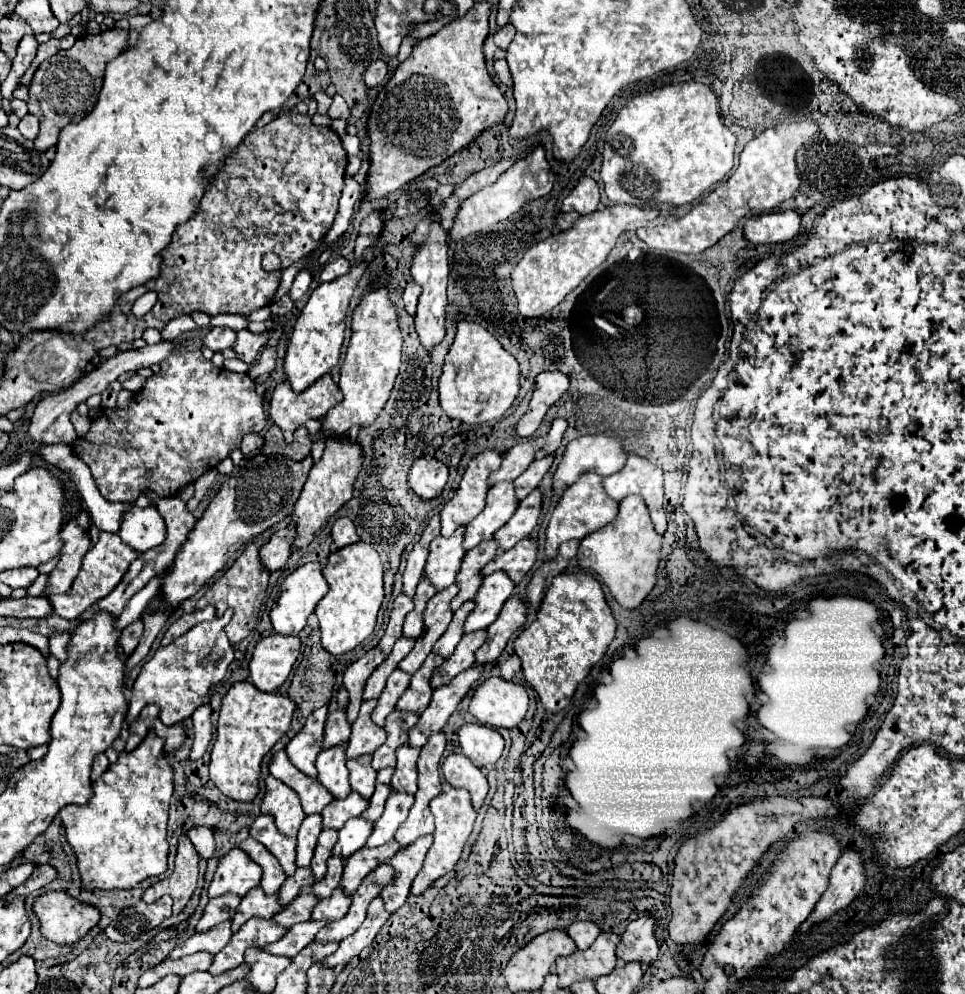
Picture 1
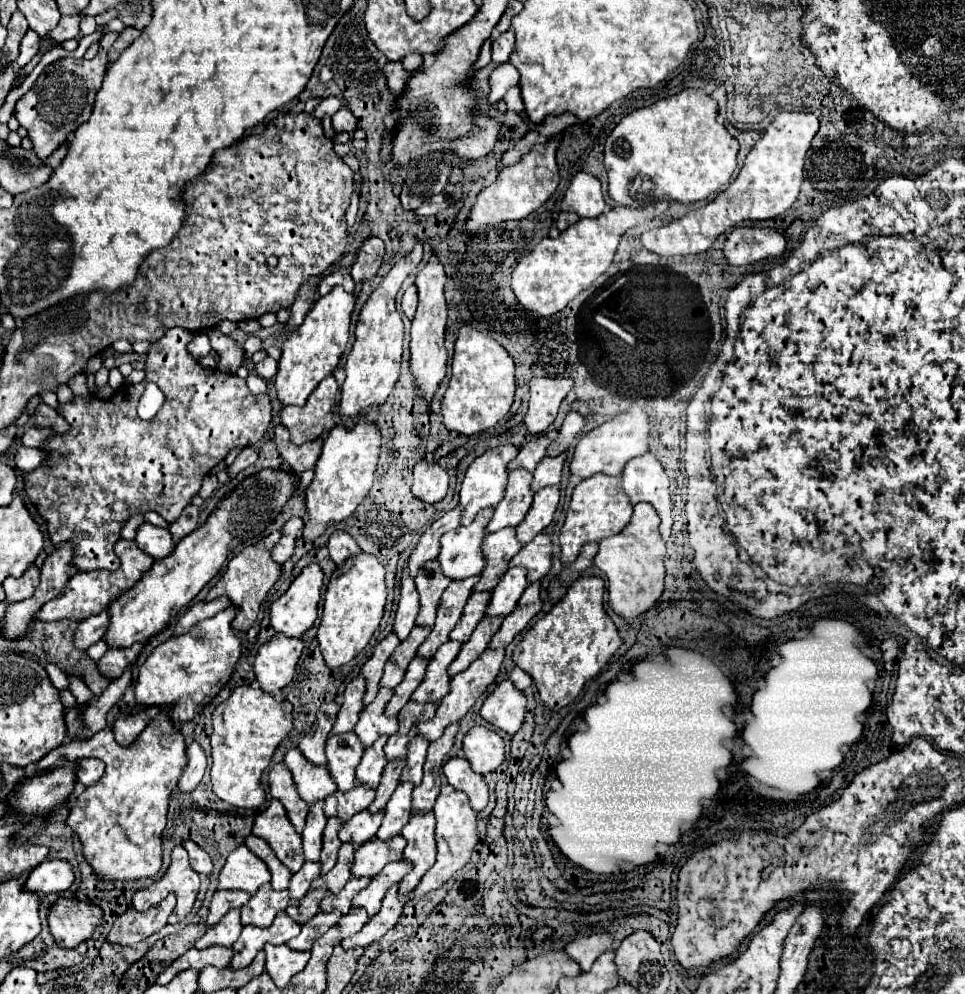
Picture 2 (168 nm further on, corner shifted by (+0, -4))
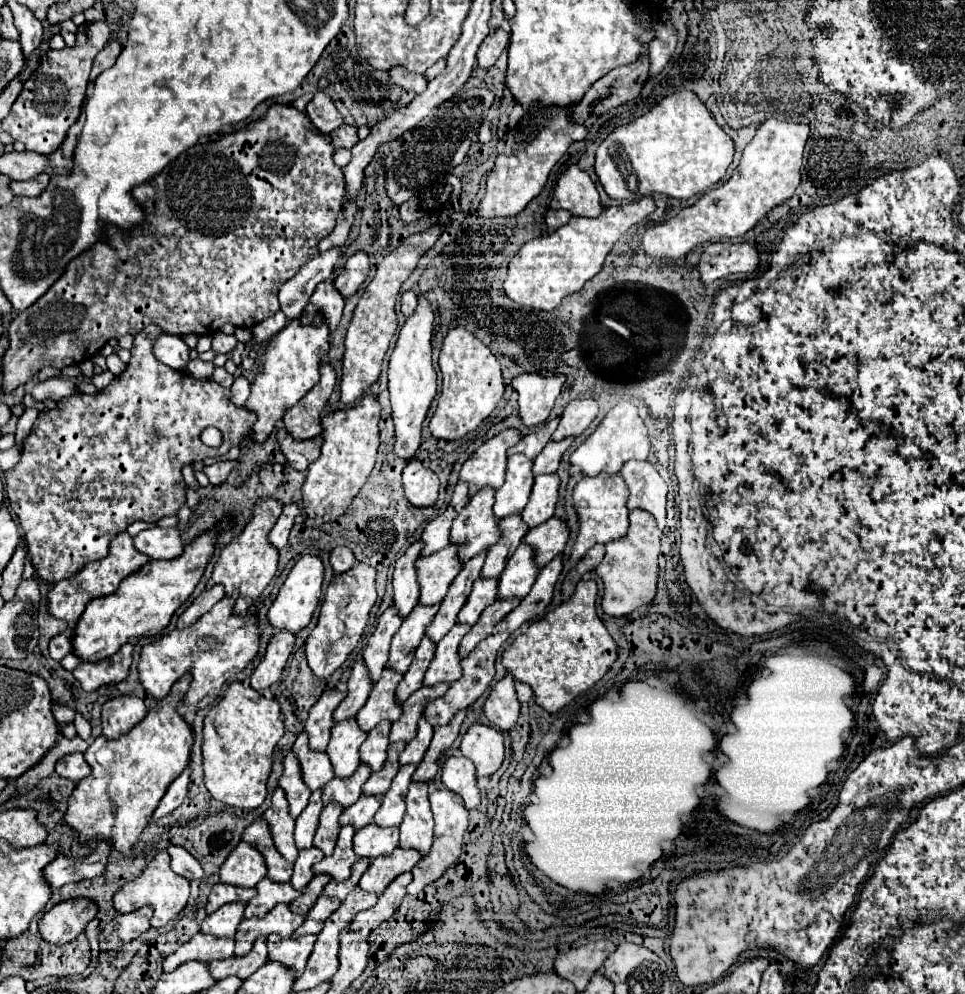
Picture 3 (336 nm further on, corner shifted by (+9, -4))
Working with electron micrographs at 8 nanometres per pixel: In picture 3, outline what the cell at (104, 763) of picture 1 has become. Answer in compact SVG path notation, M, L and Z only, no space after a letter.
M74 752L74 754L66 754L56 762L56 774L74 782L80 782L82 778L86 778L90 774L90 766L84 760L82 752Z

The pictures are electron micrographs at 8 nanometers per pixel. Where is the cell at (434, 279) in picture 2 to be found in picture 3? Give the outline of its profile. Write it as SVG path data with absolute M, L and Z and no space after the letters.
M420 294L420 304L416 312L406 320L406 324L400 330L396 348L390 356L390 370L388 370L388 390L390 390L390 402L392 402L392 422L394 422L394 454L400 460L410 462L420 448L420 432L422 432L422 422L426 418L426 412L436 396L436 372L432 368L432 348L430 348L430 338L432 338L432 322L434 322L434 312L430 304L424 300Z

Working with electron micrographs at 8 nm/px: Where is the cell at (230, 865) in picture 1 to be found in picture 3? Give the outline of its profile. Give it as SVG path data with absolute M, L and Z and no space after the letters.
M240 842L220 870L220 882L242 888L254 888L262 878L266 878L266 860L248 842Z

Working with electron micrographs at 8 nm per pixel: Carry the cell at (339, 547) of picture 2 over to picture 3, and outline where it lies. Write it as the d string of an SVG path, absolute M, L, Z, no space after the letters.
M338 546L338 548L330 554L330 564L332 564L332 568L334 568L336 574L342 574L342 572L350 570L350 568L354 566L354 562L356 562L354 554L352 554L350 550L342 548L342 546Z

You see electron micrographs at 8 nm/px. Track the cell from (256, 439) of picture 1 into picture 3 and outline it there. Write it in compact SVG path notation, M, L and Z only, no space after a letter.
M214 462L214 464L210 464L210 466L204 466L202 472L208 476L210 484L218 486L218 484L222 484L222 482L228 478L230 470L232 470L236 464L238 464L238 462Z

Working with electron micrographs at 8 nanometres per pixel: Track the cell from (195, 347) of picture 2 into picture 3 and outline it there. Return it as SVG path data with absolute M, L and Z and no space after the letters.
M162 334L156 342L154 342L154 356L158 362L176 368L176 370L184 370L188 360L190 360L190 348L182 342L180 336L172 336L172 334Z

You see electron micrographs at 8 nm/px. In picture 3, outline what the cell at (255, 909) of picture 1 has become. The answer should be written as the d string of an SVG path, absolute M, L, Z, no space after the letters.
M264 878L258 882L258 896L252 898L246 906L246 918L262 918L264 914L268 914L276 904L280 902L292 902L296 900L302 892L294 890L290 882L274 882L270 878Z

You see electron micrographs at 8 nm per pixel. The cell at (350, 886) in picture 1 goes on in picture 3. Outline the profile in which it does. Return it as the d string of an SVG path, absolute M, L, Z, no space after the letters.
M376 824L364 826L354 834L354 852L358 858L376 858L380 854L390 854L398 846L398 826L382 828Z

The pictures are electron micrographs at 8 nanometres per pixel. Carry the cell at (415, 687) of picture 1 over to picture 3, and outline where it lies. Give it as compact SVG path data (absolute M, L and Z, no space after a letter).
M456 624L440 642L434 654L434 660L430 662L426 676L424 676L424 686L434 686L438 682L456 682L462 676L462 666L460 666L460 656L458 656L458 644L464 638L464 634L470 632L468 624Z

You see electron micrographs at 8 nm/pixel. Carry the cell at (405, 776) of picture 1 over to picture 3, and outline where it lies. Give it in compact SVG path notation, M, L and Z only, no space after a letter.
M420 718L418 720L418 734L414 740L410 740L404 748L404 752L400 754L400 764L420 764L420 760L424 758L428 746L430 746L430 740L432 740L432 734L434 734L434 728L424 720Z

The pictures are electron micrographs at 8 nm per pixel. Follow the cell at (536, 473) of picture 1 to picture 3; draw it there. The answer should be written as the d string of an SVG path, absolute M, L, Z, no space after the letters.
M568 436L564 440L558 440L558 442L550 440L546 444L546 448L534 458L534 468L532 468L534 476L538 476L538 474L554 474L558 470L562 454L574 444L574 440L576 438L572 438L572 436Z

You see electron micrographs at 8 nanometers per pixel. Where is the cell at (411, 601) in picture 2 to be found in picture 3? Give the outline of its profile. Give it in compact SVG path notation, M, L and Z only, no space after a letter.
M422 540L414 542L404 556L398 558L396 568L394 568L394 606L402 612L402 618L410 614L410 610L418 604L420 600L420 584L416 578L416 560L420 558L422 552Z

